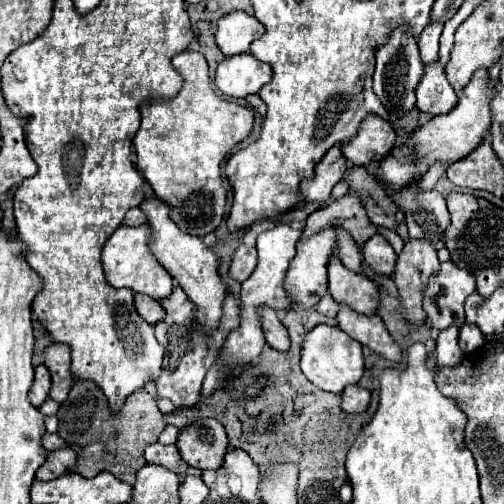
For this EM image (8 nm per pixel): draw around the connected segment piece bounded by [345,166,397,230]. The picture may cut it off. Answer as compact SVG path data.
M349 166L345 170L345 182L349 184L349 192L363 200L363 208L375 226L395 230L397 208L375 176L371 176L363 166Z

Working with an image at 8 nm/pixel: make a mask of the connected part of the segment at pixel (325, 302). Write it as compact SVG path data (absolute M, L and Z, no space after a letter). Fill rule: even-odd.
M325 294L325 296L319 300L319 304L315 306L315 310L317 310L319 314L325 314L325 316L335 318L335 316L337 316L337 310L339 310L339 304L333 300L331 294Z

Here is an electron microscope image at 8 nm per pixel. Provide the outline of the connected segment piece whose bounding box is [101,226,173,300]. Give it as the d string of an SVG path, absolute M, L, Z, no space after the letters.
M119 226L113 236L105 242L101 252L101 262L105 270L105 278L115 288L131 288L133 292L147 294L155 300L167 298L173 290L173 278L169 272L163 270L163 266L157 262L157 258L139 258L139 242L123 242L123 226Z

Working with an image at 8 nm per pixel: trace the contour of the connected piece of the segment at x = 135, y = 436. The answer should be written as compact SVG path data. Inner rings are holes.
M77 380L69 392L69 398L61 404L59 412L59 436L71 444L77 452L77 464L73 472L83 478L93 478L107 470L115 478L133 484L135 472L145 466L143 450L147 444L157 442L165 428L165 418L157 408L157 400L147 390L137 390L125 400L119 412L111 412L103 390L93 380Z

